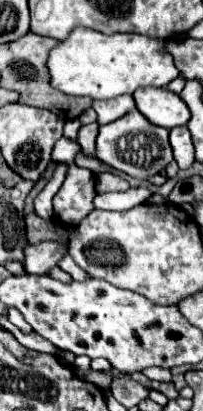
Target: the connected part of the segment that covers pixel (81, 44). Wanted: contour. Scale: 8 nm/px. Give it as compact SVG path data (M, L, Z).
M74 28L66 40L62 40L48 56L48 72L50 72L50 84L72 96L90 96L96 100L102 98L116 98L120 94L132 94L138 86L166 86L178 76L178 70L174 66L174 60L164 52L164 40L152 40L142 38L140 34L98 34L96 30L86 28Z

